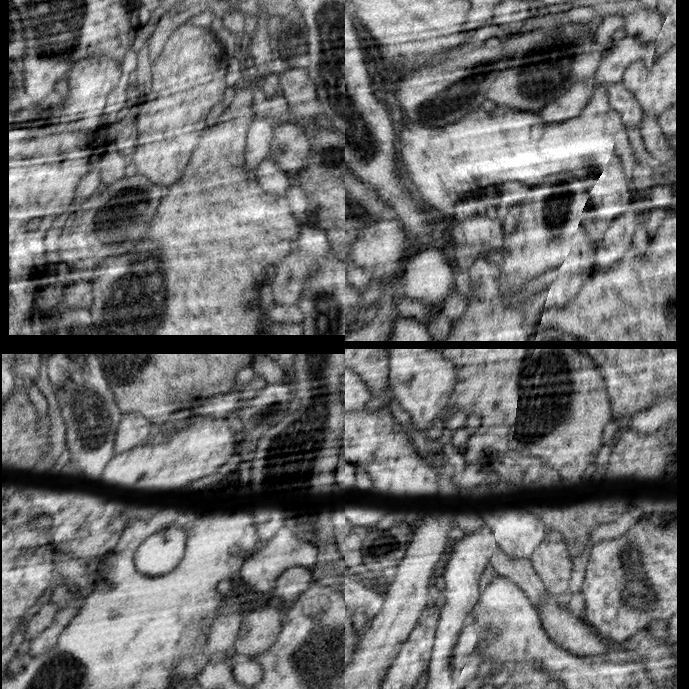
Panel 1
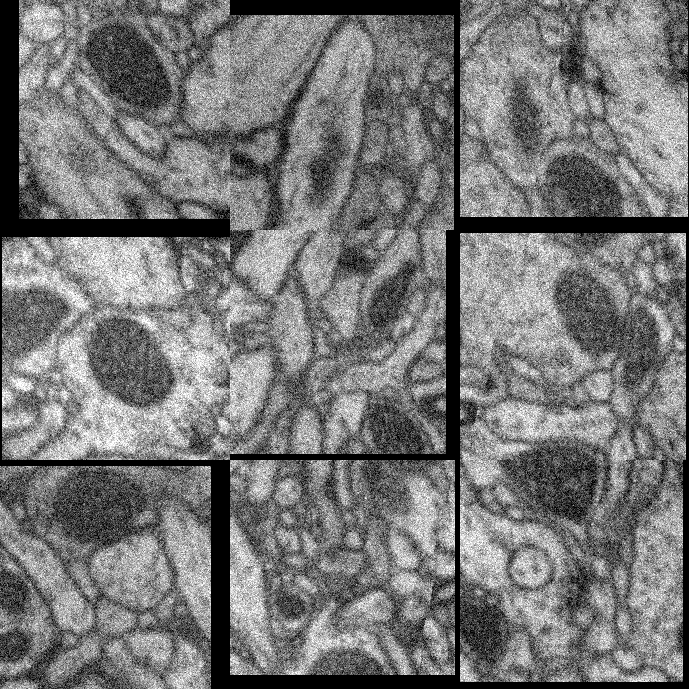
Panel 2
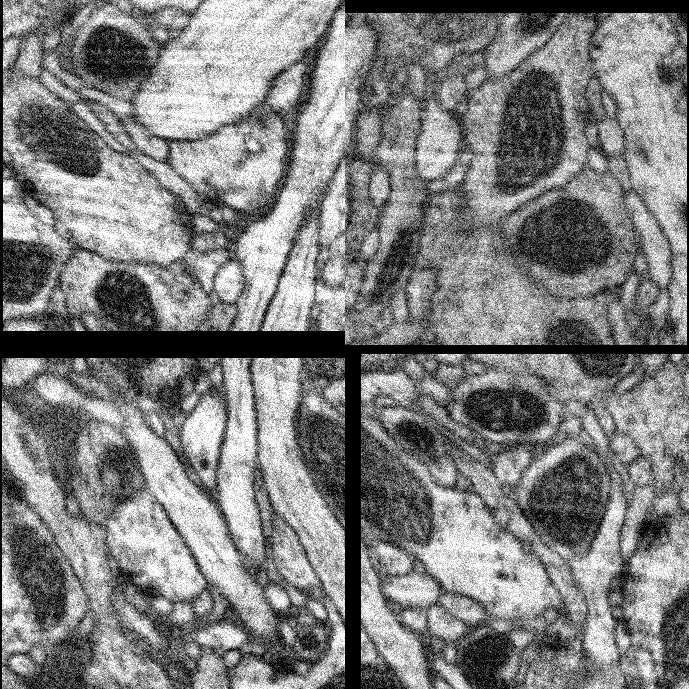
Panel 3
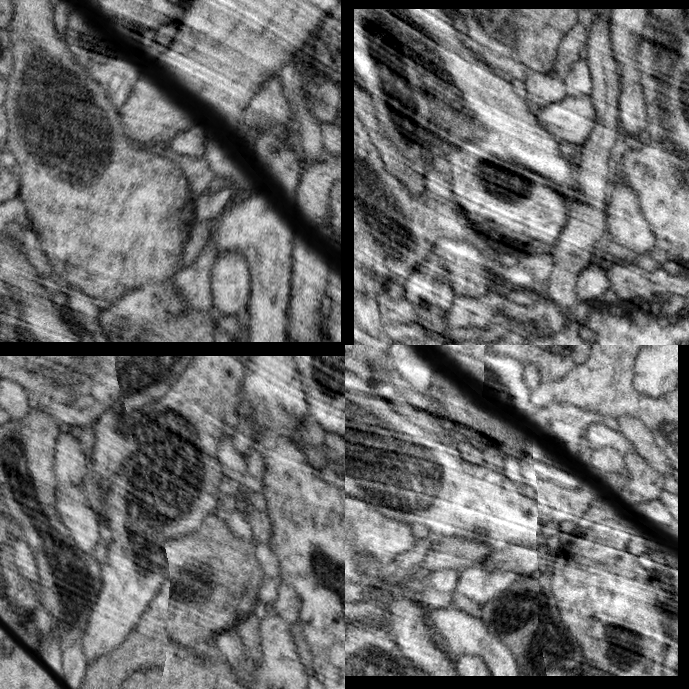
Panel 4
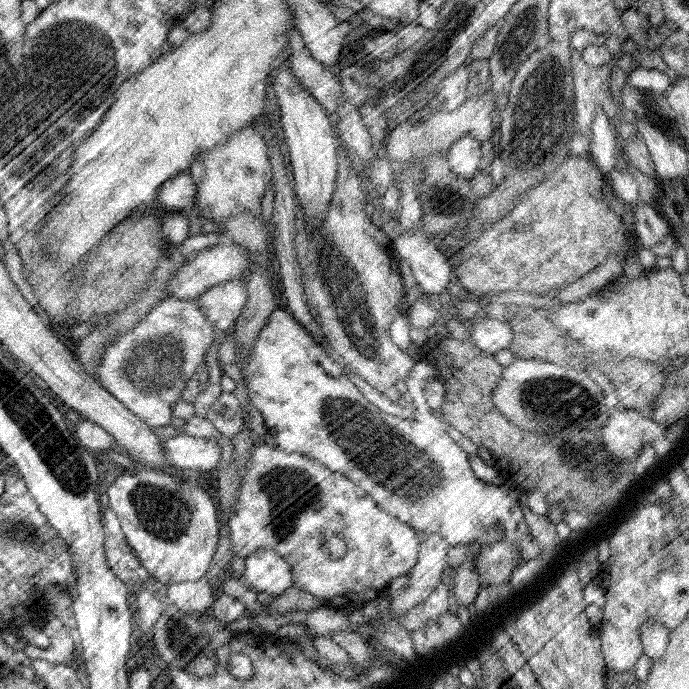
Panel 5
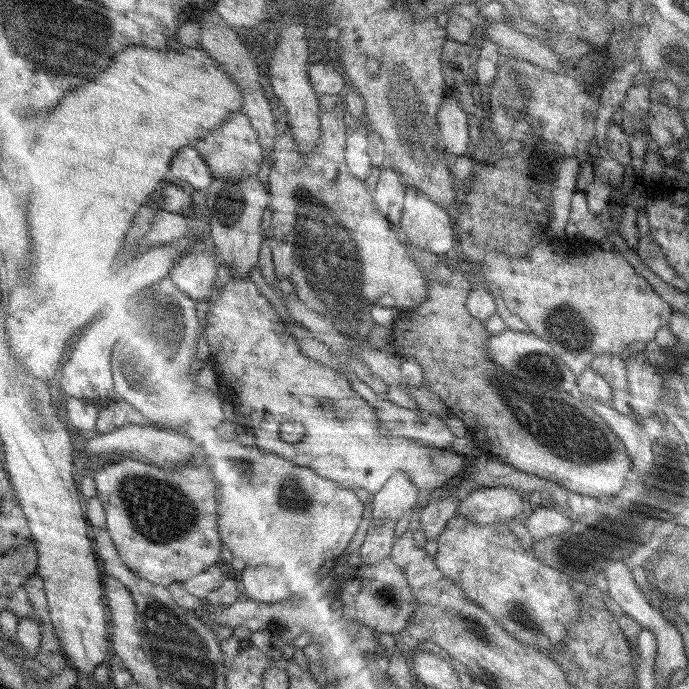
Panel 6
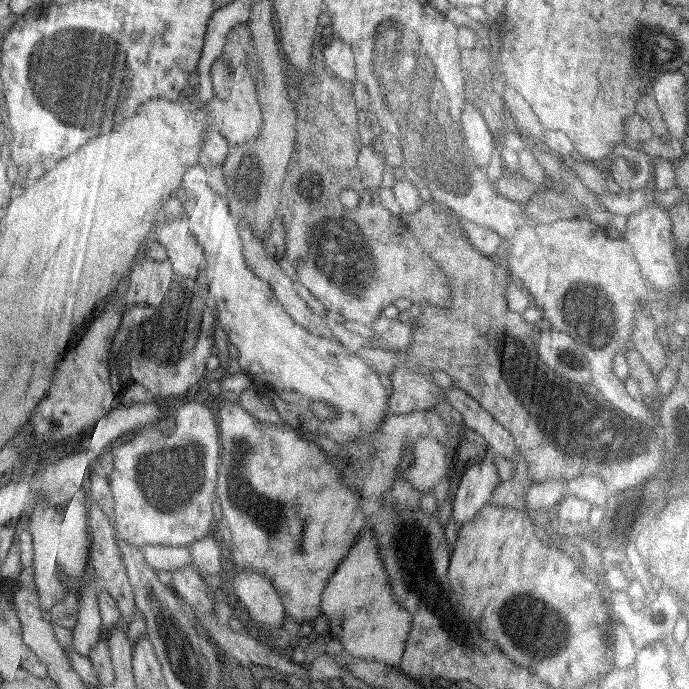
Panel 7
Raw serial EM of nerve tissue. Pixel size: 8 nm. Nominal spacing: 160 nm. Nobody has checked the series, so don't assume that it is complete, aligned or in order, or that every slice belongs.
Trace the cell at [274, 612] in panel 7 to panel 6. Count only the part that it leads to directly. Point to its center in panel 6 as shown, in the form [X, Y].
[263, 584]

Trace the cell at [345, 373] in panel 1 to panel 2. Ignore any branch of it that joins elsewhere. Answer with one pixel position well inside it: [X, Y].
[393, 373]

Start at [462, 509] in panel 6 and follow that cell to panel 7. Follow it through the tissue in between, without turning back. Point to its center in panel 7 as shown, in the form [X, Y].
[551, 494]

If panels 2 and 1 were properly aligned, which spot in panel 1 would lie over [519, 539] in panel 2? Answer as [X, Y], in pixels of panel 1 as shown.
[179, 524]

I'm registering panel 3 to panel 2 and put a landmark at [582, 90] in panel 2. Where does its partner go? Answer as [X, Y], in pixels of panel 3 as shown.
[595, 124]

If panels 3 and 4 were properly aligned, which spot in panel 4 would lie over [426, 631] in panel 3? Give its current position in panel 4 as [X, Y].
[447, 602]

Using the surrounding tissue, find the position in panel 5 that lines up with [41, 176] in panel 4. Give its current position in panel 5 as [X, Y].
[12, 203]

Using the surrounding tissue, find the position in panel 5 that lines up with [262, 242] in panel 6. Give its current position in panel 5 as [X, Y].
[282, 265]

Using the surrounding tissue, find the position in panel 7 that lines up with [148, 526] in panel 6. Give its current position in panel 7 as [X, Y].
[150, 497]

